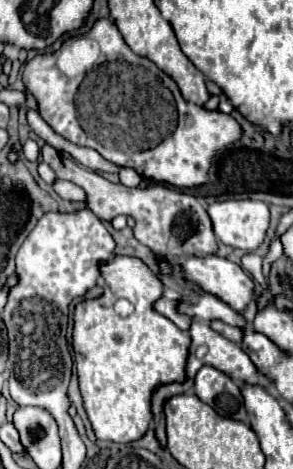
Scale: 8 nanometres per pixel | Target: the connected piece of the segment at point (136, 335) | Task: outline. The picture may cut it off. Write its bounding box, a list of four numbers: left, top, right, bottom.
[73,256,191,442]

